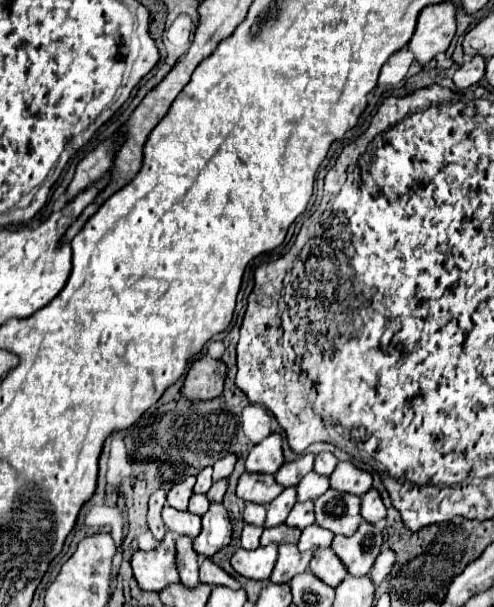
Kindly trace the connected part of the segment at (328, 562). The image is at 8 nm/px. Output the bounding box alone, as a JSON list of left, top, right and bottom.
[310,548,348,588]

